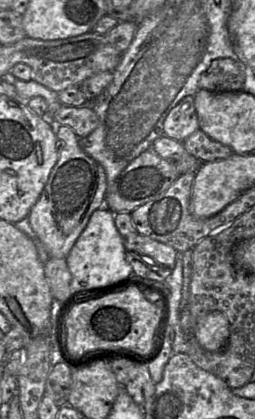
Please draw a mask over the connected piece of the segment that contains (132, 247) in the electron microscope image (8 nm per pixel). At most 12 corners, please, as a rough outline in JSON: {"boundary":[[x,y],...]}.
{"boundary":[[138,233],[125,237],[126,251],[174,268],[174,248]]}

